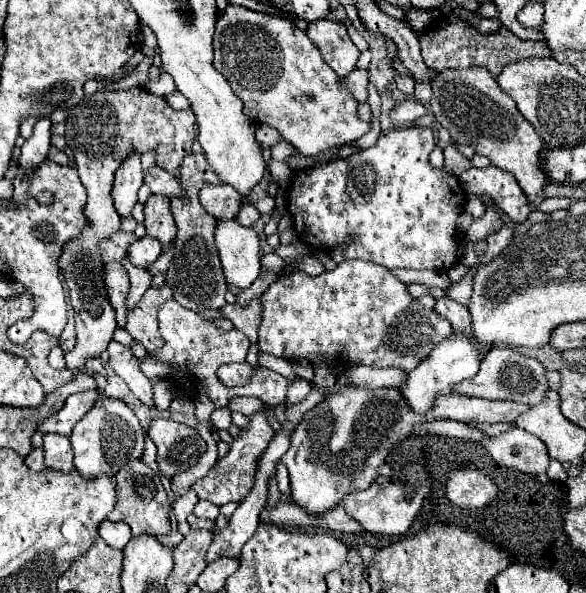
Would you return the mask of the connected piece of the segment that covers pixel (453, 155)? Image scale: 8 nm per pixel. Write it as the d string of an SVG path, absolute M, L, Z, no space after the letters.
M454 141L448 143L448 147L444 149L446 153L446 159L448 159L448 165L444 165L444 169L450 173L450 175L460 175L464 169L470 167L470 159L466 159L460 151L458 151L458 145Z

